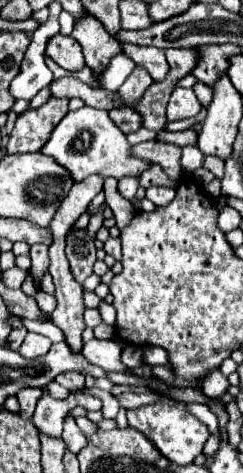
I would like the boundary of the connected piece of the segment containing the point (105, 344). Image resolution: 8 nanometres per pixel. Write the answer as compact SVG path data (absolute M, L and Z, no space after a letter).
M92 339L92 341L86 341L84 349L82 349L82 355L92 365L98 365L98 367L102 367L106 371L126 373L128 367L124 367L124 363L120 361L120 353L122 353L122 349L112 339L106 339L106 341Z

